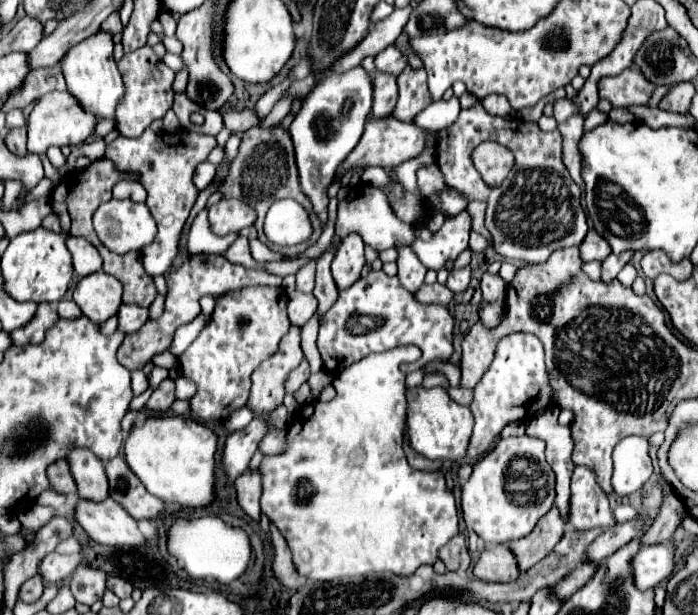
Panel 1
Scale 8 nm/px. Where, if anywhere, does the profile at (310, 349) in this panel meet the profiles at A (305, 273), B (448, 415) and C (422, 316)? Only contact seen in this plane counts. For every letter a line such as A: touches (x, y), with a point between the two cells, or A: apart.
A: apart
B: apart
C: touches (316, 343)

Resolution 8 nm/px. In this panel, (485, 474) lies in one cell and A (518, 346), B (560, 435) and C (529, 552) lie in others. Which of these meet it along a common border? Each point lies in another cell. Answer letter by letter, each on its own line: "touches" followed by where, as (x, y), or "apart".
A: touches (486, 452)
B: touches (547, 461)
C: touches (531, 530)

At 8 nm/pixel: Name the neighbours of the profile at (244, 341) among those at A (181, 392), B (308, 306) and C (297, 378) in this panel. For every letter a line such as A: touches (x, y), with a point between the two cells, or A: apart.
A: touches (191, 381)
B: touches (287, 310)
C: apart

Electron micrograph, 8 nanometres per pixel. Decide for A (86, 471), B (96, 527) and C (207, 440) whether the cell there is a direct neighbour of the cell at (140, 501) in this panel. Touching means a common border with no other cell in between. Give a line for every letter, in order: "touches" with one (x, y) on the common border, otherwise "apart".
A: touches (107, 478)
B: touches (123, 507)
C: touches (141, 482)

